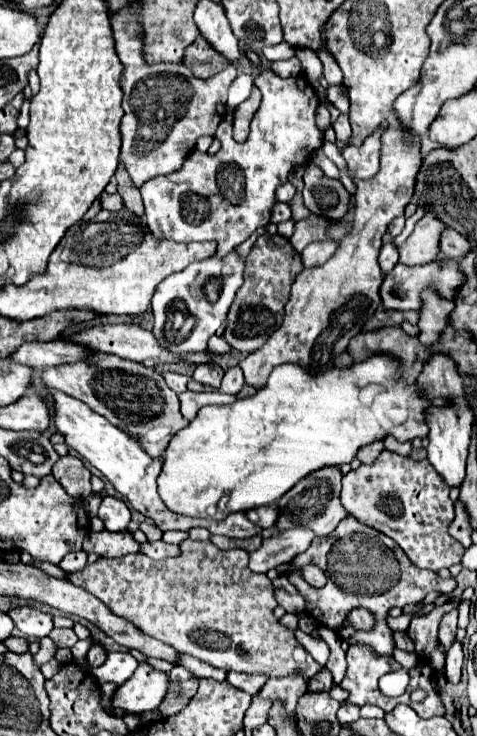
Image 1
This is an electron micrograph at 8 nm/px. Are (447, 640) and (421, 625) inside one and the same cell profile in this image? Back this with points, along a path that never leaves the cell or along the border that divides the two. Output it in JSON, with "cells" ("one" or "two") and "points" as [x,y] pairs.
{"cells":"two","points":[[440,644],[438,632],[442,618],[446,614],[448,614],[448,612],[458,609]]}

